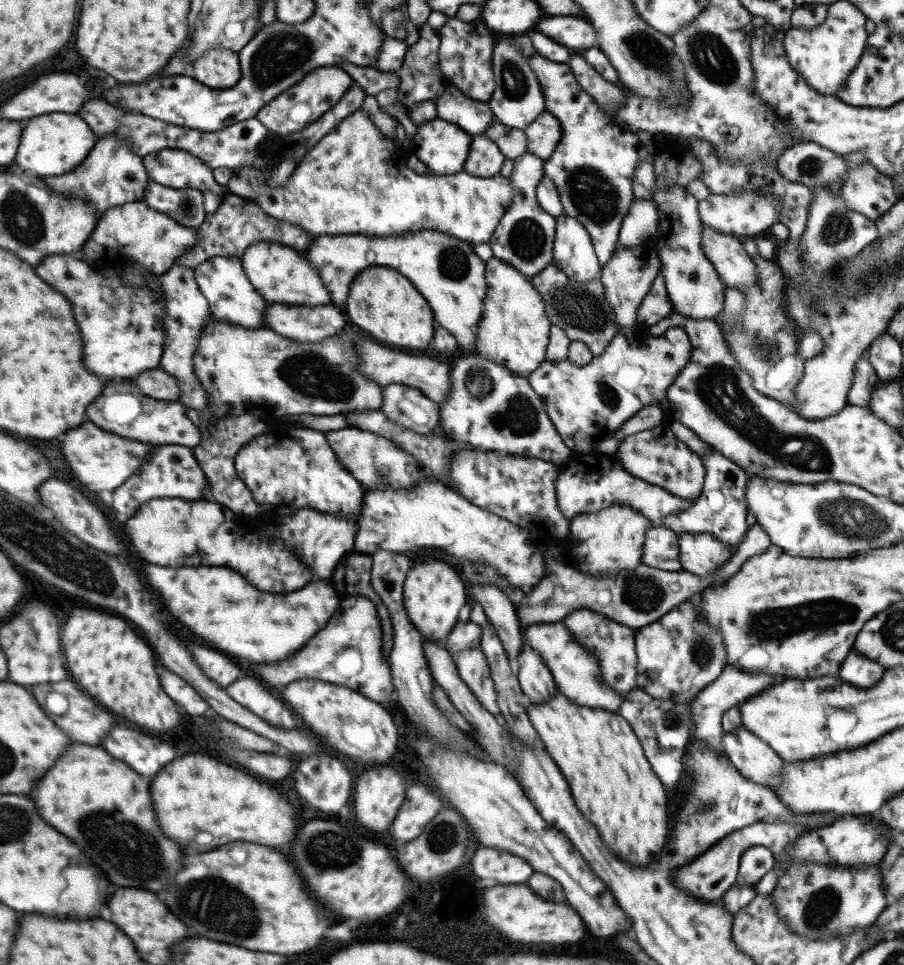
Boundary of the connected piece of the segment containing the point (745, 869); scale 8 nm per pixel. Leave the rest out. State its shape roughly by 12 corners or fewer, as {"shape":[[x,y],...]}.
{"shape":[[761,846],[743,852],[736,886],[755,884],[776,866],[771,852]]}

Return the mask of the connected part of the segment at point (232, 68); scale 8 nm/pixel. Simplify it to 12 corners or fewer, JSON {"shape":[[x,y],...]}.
{"shape":[[214,48],[195,60],[193,78],[211,89],[240,77],[236,52]]}

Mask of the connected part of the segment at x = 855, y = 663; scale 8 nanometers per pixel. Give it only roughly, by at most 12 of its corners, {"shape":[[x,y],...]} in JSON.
{"shape":[[850,649],[836,672],[855,688],[883,676],[878,663]]}

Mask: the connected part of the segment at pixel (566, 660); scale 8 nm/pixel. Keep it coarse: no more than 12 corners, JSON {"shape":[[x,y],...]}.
{"shape":[[561,621],[526,626],[523,639],[556,692],[579,706],[617,712],[592,652]]}

